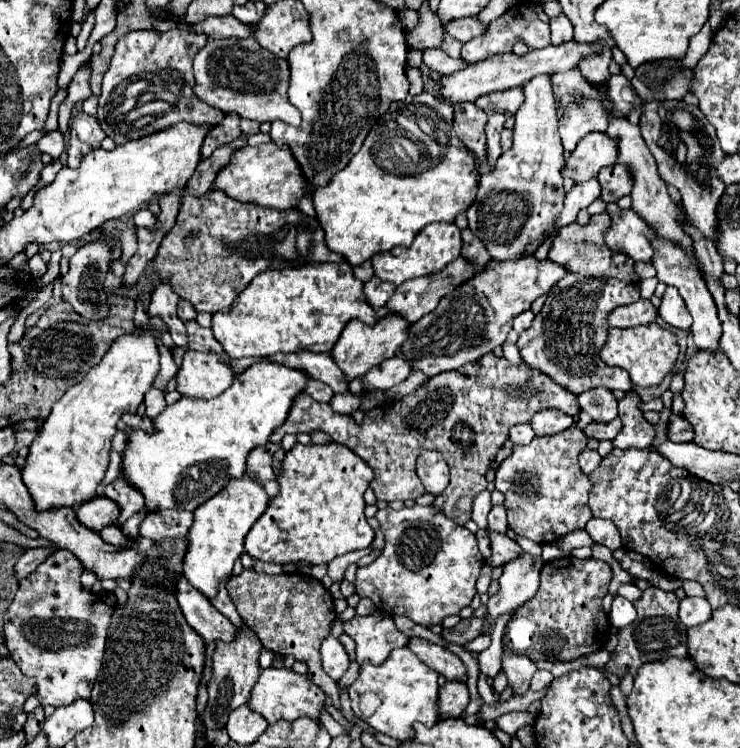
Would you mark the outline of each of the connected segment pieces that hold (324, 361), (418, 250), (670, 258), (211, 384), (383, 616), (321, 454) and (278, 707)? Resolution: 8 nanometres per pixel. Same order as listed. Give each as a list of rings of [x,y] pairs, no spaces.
[[[293,352],[293,354],[279,354],[273,358],[265,360],[275,360],[281,364],[287,364],[289,368],[303,368],[313,380],[321,380],[333,388],[333,392],[339,394],[349,394],[349,382],[343,376],[343,370],[335,364],[329,352]]]
[[[429,224],[427,228],[423,228],[413,244],[409,248],[405,246],[397,246],[389,252],[381,252],[381,254],[375,254],[371,258],[373,262],[373,270],[375,270],[375,276],[385,280],[385,282],[391,282],[391,284],[403,284],[405,280],[413,280],[413,278],[421,278],[421,276],[433,276],[437,272],[441,272],[451,260],[455,260],[461,252],[461,234],[459,234],[459,228],[455,224]]]
[[[657,238],[653,240],[653,246],[657,250],[657,254],[653,256],[653,266],[657,270],[657,278],[665,284],[673,284],[679,294],[683,296],[691,316],[693,316],[693,326],[691,326],[691,334],[693,334],[693,340],[697,344],[699,350],[719,350],[719,338],[721,338],[721,322],[717,318],[717,306],[715,306],[715,300],[711,296],[711,292],[707,290],[707,284],[703,280],[703,276],[697,272],[697,266],[695,262],[677,246],[677,244],[671,244],[669,240],[663,240],[663,238]]]
[[[187,350],[177,374],[177,390],[191,398],[213,398],[225,392],[233,380],[233,370],[215,352]]]
[[[377,610],[369,616],[355,616],[343,624],[345,632],[355,640],[357,662],[365,660],[373,664],[381,664],[387,660],[391,650],[407,644],[407,636],[399,632],[393,624],[391,614]]]
[[[337,442],[329,444],[295,444],[283,460],[283,474],[277,476],[281,492],[269,500],[267,510],[255,522],[255,528],[247,534],[245,550],[263,562],[297,562],[305,560],[311,564],[329,564],[333,558],[353,550],[367,548],[373,542],[373,528],[367,524],[363,492],[373,480],[373,470],[349,448]]]
[[[265,668],[257,680],[257,684],[251,690],[251,702],[249,706],[265,716],[269,724],[275,724],[277,720],[297,720],[297,718],[311,718],[319,722],[321,714],[325,712],[325,694],[323,690],[309,680],[309,676],[295,674],[287,668]]]

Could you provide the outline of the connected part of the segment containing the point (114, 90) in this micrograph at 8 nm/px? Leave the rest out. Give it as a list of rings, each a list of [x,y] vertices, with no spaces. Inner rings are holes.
[[[175,28],[169,32],[157,30],[137,30],[119,38],[115,46],[113,60],[103,78],[103,92],[99,96],[99,112],[97,120],[101,122],[105,134],[113,138],[117,144],[125,144],[127,140],[137,140],[149,136],[157,130],[173,126],[177,122],[193,122],[193,124],[219,124],[223,120],[223,112],[203,104],[199,96],[195,96],[195,76],[193,76],[193,58],[207,44],[207,34],[197,34],[189,28]],[[145,92],[155,92],[153,100],[163,100],[165,112],[153,112],[149,116],[141,116],[137,120],[125,120],[125,102],[129,96],[137,96],[137,104]]]

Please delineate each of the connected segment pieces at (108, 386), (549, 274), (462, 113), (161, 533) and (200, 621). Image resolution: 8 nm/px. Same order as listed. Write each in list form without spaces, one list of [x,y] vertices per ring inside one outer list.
[[[149,316],[149,328],[137,328],[137,332],[113,340],[103,360],[55,402],[49,418],[31,442],[23,468],[23,480],[39,510],[55,506],[75,508],[95,498],[95,488],[109,466],[111,438],[117,434],[117,422],[127,412],[135,414],[145,392],[153,386],[159,372],[157,340],[167,332],[169,328],[163,318]]]
[[[527,256],[517,262],[491,260],[487,268],[443,296],[435,312],[423,316],[419,324],[413,324],[409,328],[407,342],[399,352],[411,356],[411,360],[415,360],[415,368],[425,372],[429,378],[439,372],[457,370],[467,362],[475,362],[479,356],[501,346],[511,332],[511,320],[529,310],[533,300],[547,294],[551,286],[567,274],[569,270],[565,266],[551,262],[549,258],[537,260],[535,256]]]
[[[473,102],[455,104],[455,134],[461,138],[461,142],[475,152],[479,162],[487,160],[487,138],[485,138],[485,112],[477,108]]]
[[[157,510],[149,512],[141,522],[139,536],[151,540],[177,540],[187,536],[193,524],[193,512],[187,510]]]
[[[177,580],[175,596],[187,624],[197,630],[205,642],[231,642],[235,638],[235,626],[211,604],[211,600],[207,600],[199,590],[191,588],[187,580]]]

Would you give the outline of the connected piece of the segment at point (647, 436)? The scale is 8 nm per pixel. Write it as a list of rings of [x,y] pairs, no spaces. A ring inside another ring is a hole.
[[[633,388],[619,400],[619,418],[623,420],[623,430],[613,440],[615,448],[651,448],[655,440],[655,424],[645,420],[641,398]]]

